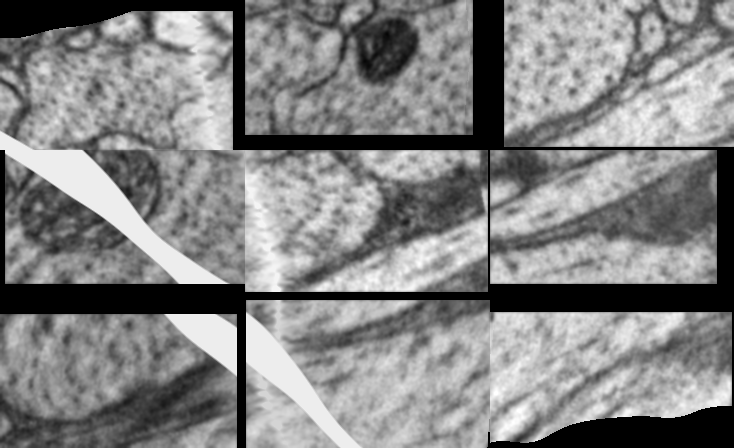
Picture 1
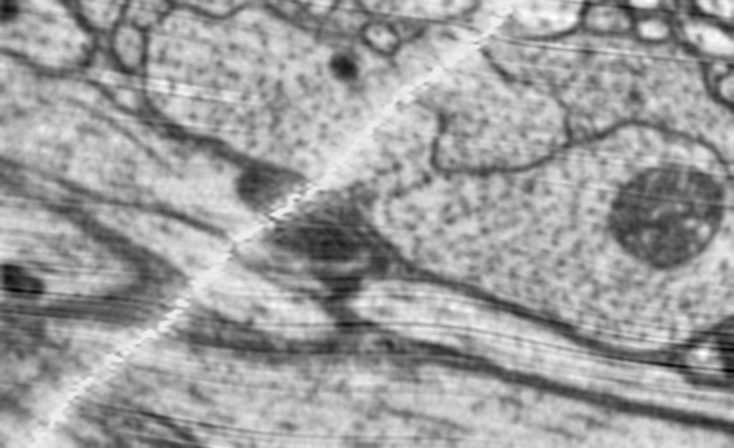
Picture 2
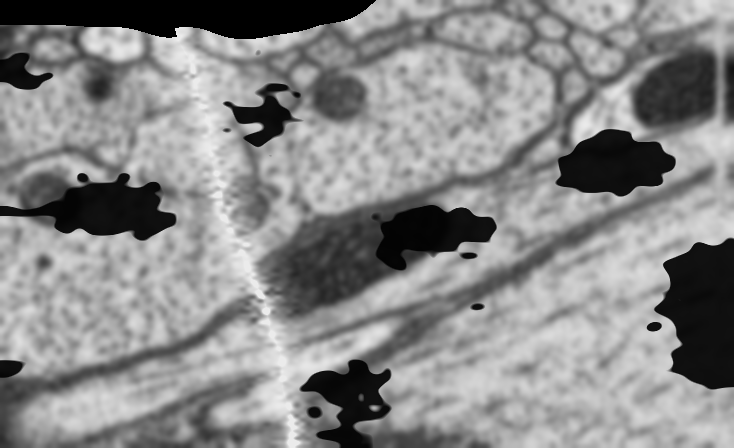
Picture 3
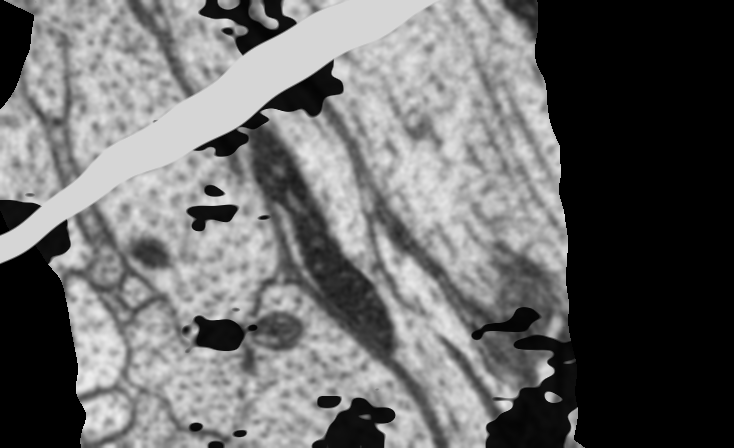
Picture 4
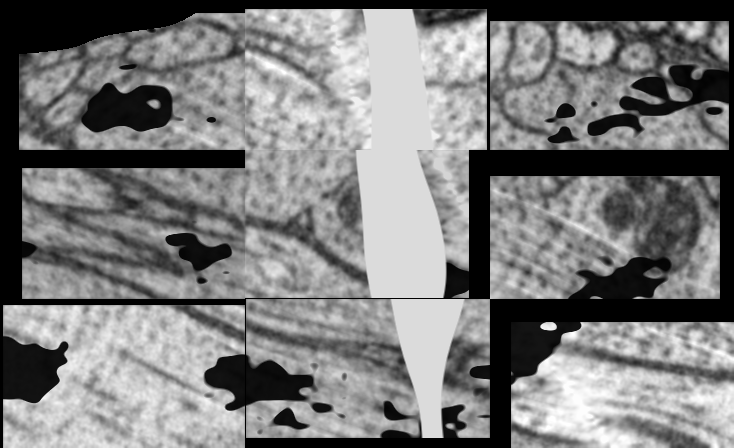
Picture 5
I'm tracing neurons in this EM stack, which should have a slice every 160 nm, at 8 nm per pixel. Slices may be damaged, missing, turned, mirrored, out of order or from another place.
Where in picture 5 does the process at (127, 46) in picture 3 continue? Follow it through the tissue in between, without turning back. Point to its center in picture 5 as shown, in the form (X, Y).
(584, 48)

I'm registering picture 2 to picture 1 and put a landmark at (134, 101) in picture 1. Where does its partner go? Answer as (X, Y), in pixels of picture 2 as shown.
(597, 93)

